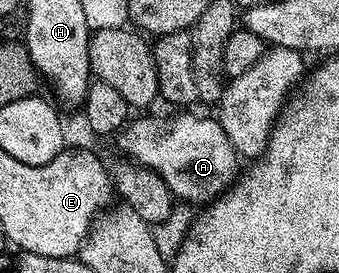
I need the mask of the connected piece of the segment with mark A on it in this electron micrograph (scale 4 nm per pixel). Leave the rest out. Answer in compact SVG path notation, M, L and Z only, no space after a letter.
M192 112L177 113L180 115L173 120L172 126L156 118L133 117L119 131L116 146L122 153L129 154L128 158L134 160L137 167L160 174L181 203L210 204L236 181L238 155L220 121L215 117L199 118L188 113Z

